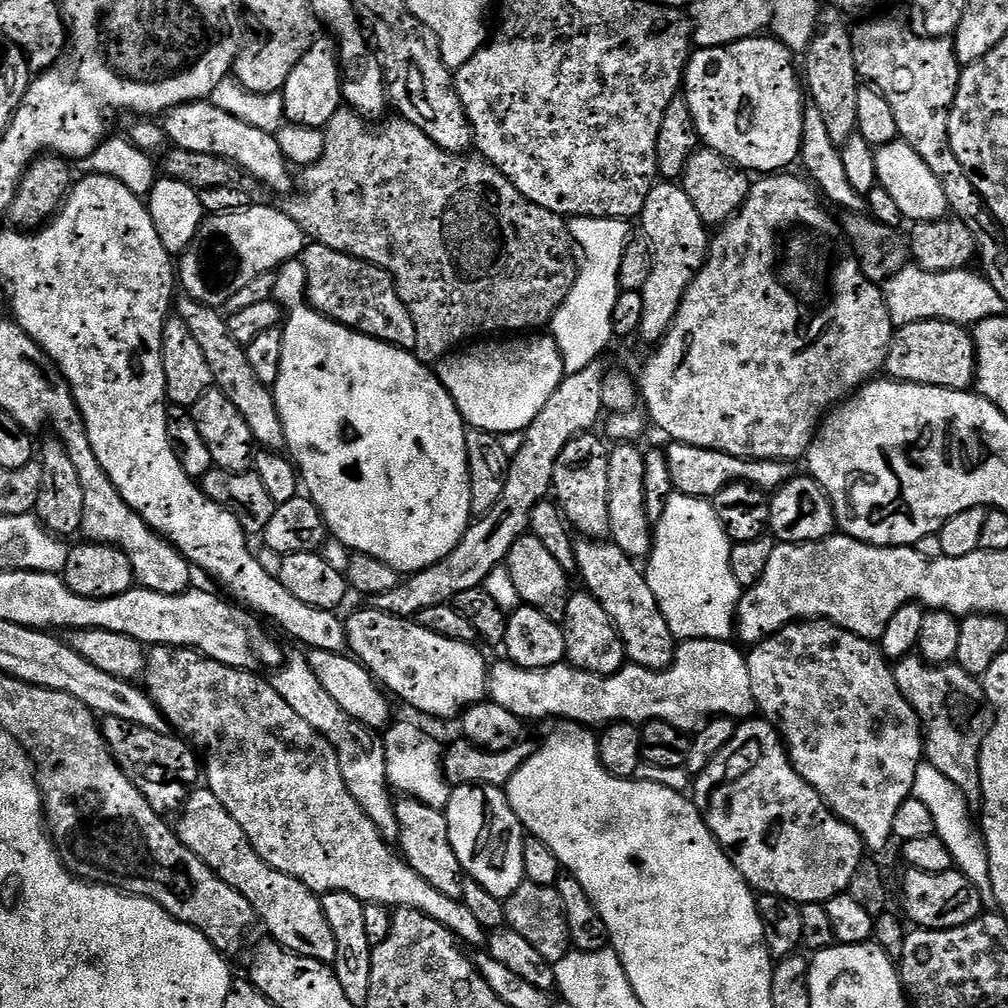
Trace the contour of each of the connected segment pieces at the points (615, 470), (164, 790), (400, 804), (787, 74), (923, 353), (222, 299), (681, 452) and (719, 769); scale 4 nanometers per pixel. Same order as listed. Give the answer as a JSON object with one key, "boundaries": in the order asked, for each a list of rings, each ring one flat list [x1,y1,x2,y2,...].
{"boundaries":[[[620,442,608,453,608,469,610,470,610,540,618,546,627,556,644,558,652,551,654,539,654,524,648,519,646,510,646,462,644,452,636,449,637,445,632,442]],[[113,716,103,717,102,731,113,756,126,761,127,771,134,777,146,802,150,802,150,806,161,814,179,813,188,801,189,791,202,780,202,764,192,745,175,734,146,730]],[[400,798,396,800,396,813,400,827,399,845,408,865,426,882,430,882,442,894,459,897,464,890,466,873,458,862,458,854,454,854,454,846,450,842,447,815,439,808,431,808,421,800]],[[772,34,751,36,749,40,723,44,721,48,704,46,699,50,693,51,692,59,688,61,688,71,684,73,682,92,690,106,690,114,694,118,701,141,707,147,713,148,714,151,726,158,730,158,737,166,752,174,755,174,755,172,760,172,756,174,780,174,785,170,791,169,788,167,792,163,795,165,800,158,800,147,802,146,804,134,804,110,806,107,806,92,802,87,802,76,801,73,800,76,796,73,796,64,792,59,794,59,792,49,788,48,781,40,776,39,775,35]],[[923,320,901,324,893,331,883,371,901,384,925,384,967,392,975,385,977,367,976,344,967,327,945,320]],[[256,204,241,212,221,212,205,215,194,242,178,256,178,284,188,288,197,280,208,284,213,296,206,300,207,307,223,309,246,282,263,272,276,272,281,264,295,260,306,247,303,230,279,207]],[[669,443,666,448,670,462,673,489,681,496,711,498,731,484,753,484,771,494,781,488,794,475,793,465,787,460,745,460,725,452,706,450,689,444]],[[748,718,743,722,737,723,736,733,723,754,717,755,716,760,700,777,696,776,694,780,694,803,698,811,704,816,705,822,708,823,708,829,716,835,716,841,721,848,729,853,732,857,733,864,737,870,744,875,747,884,751,884,757,893,767,894,769,896,781,896,787,900,792,900,795,904,827,904,830,898,843,896,847,893,849,886,852,884,854,874,859,870,860,865,866,860,866,841,861,836,859,829,847,824,845,820,840,819,832,812,823,798,806,782,806,778,799,772,792,763,792,757,785,741,779,735,774,734,774,729,767,720,763,718]]]}

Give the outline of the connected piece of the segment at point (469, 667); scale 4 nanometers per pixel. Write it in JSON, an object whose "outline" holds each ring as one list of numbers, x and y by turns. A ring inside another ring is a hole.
{"outline":[[371,606,365,608,365,612,356,612,352,617,347,617,348,648,351,655,359,660,395,699,397,696,398,699,405,700,416,712,425,712,428,716,448,720,451,716,459,717,465,708,481,703,488,696,490,664,489,661,484,661,484,656,476,644,442,638,442,634,434,634,412,620,378,612]]}

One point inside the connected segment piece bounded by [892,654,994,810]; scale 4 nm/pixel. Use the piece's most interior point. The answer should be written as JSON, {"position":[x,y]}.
{"position":[954,711]}

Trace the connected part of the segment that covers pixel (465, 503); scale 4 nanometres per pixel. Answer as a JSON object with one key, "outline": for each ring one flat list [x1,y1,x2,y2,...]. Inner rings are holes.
{"outline":[[311,306,303,307,294,309,289,316,287,313,282,324,282,370,278,374,278,382,274,385,274,395,276,409,284,427,284,442,300,473,307,495,324,515,329,533,343,542,353,553,370,554,370,558,378,558,378,562,394,566,394,570,401,574,420,572,423,568,434,566,442,558,446,558,450,550,454,550,454,546,458,546,464,531,474,520,470,506,470,474,466,454,468,434,464,418,460,415,454,398,435,371,416,359,411,351,395,348,392,344,385,344,383,340,375,340,373,336,354,332,344,324,338,324,323,316]]}

